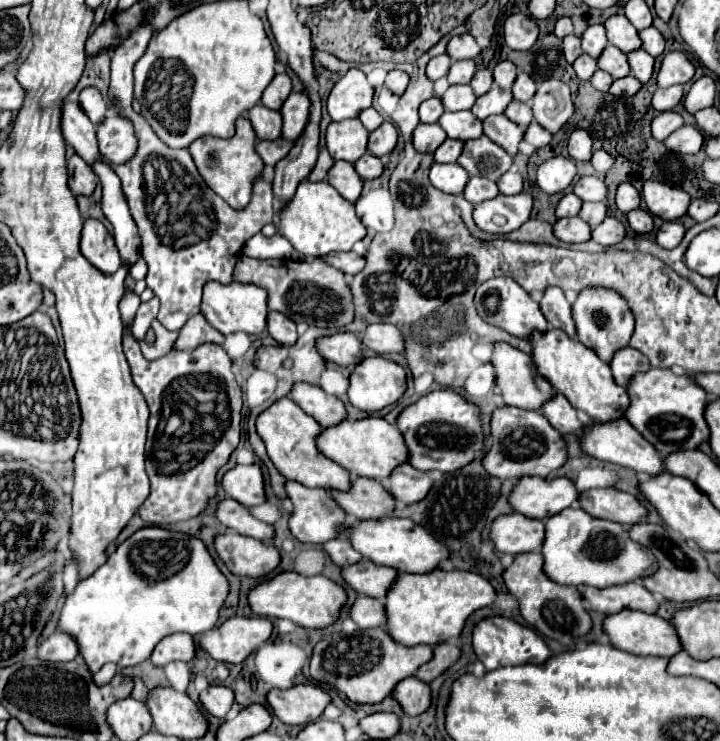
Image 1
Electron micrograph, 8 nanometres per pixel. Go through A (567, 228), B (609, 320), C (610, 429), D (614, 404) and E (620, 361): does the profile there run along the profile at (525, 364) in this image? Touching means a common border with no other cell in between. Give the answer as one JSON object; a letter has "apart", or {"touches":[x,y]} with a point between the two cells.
{"A":"apart","B":"apart","C":"apart","D":{"touches":[543,375]},"E":"apart"}

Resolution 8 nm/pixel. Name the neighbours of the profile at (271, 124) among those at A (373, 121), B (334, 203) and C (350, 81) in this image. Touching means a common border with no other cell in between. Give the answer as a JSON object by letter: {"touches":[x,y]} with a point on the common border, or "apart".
{"A":"apart","B":"apart","C":"apart"}

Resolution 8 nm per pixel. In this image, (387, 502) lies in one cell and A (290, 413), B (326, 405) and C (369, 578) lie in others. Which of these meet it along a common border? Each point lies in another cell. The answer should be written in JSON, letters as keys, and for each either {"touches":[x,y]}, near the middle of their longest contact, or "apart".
{"A":{"touches":[345,490]},"B":"apart","C":"apart"}

